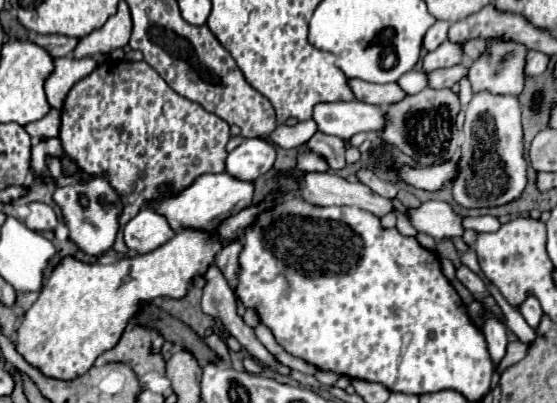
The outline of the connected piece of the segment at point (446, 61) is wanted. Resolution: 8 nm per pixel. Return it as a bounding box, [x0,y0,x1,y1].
[424,40,464,72]

